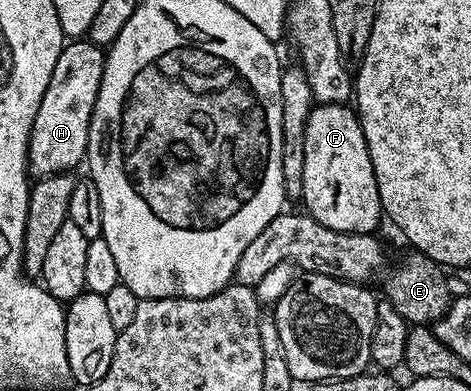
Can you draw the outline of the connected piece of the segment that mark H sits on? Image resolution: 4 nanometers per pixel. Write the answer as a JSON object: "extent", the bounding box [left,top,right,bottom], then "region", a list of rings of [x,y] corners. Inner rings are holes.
{"extent":[28,41,105,176],"region":[[[70,41],[63,46],[56,69],[52,69],[52,81],[48,81],[48,89],[44,89],[44,101],[40,101],[30,134],[28,167],[35,176],[70,173],[75,170],[73,167],[77,163],[85,160],[92,109],[100,93],[105,64],[103,48],[94,43]]]}

